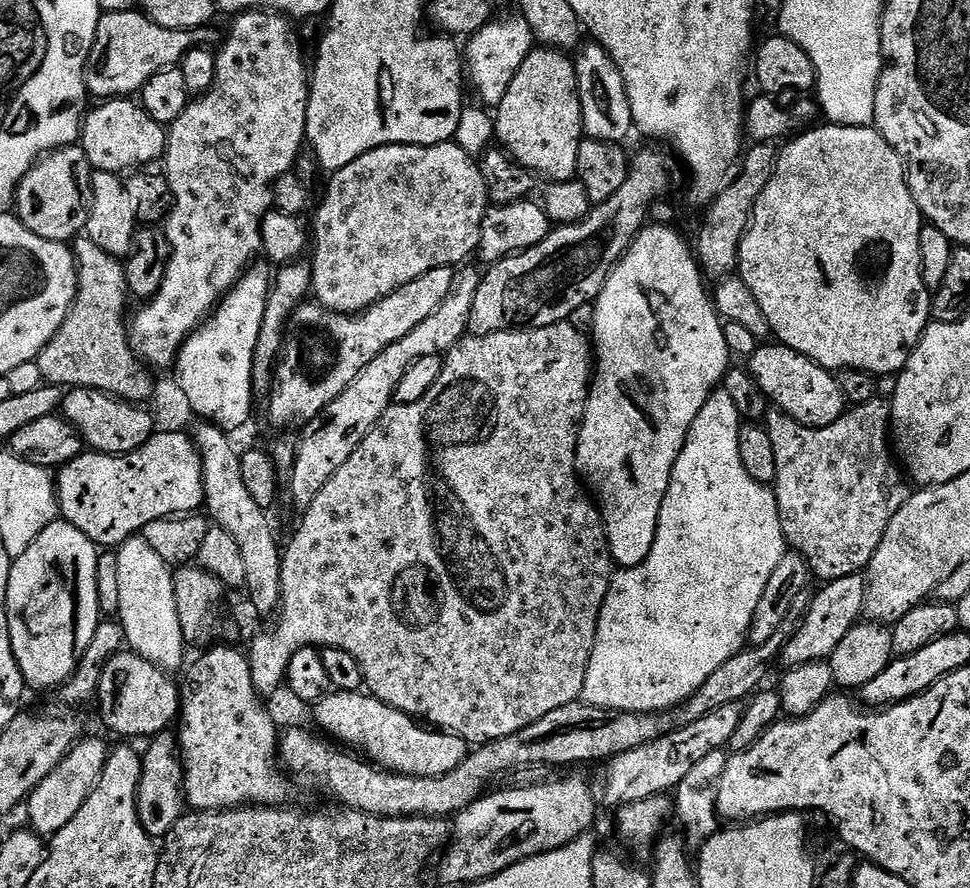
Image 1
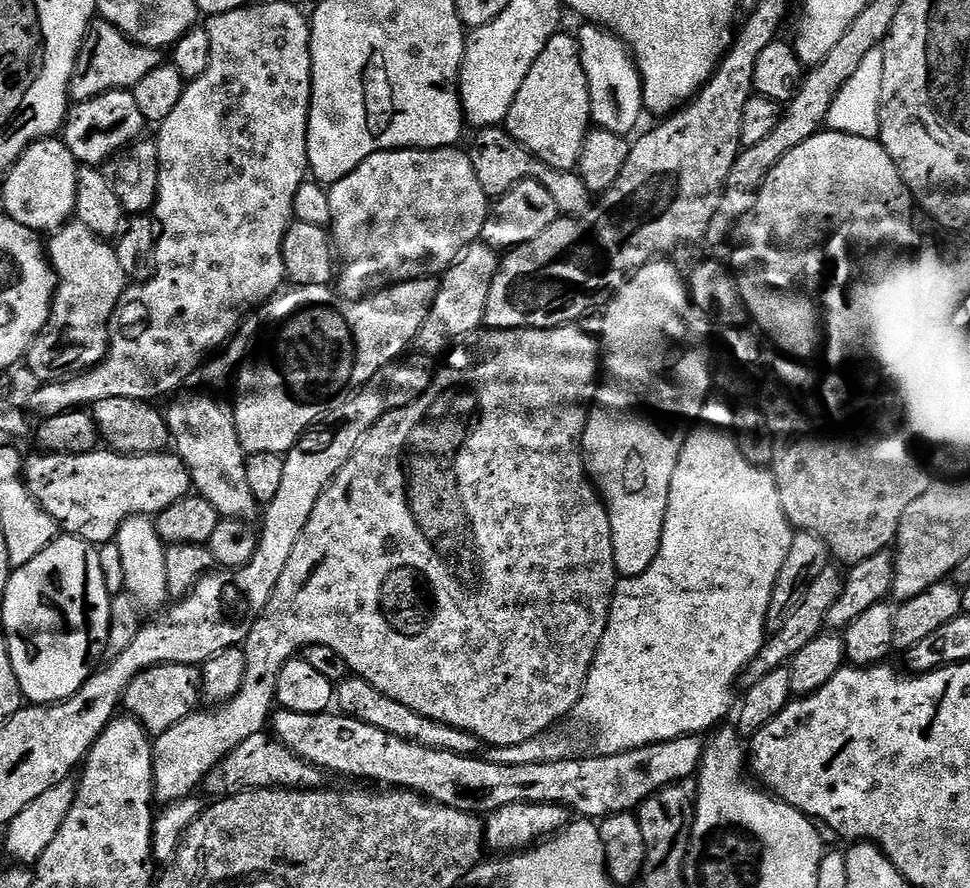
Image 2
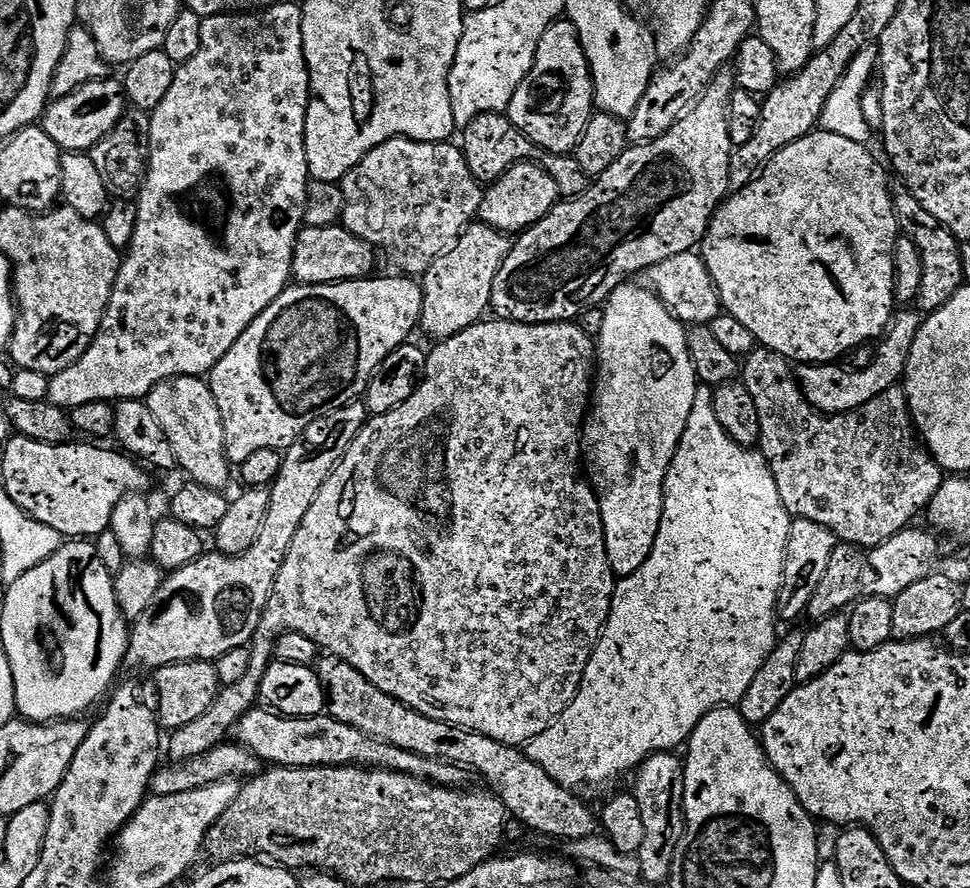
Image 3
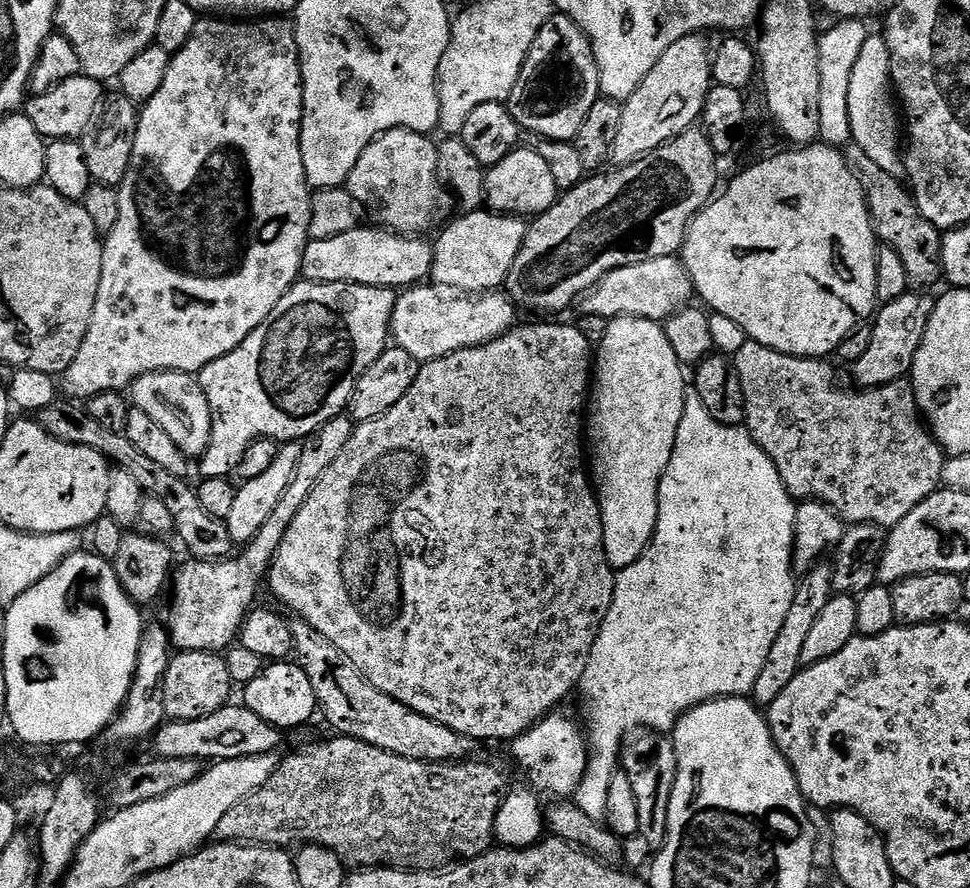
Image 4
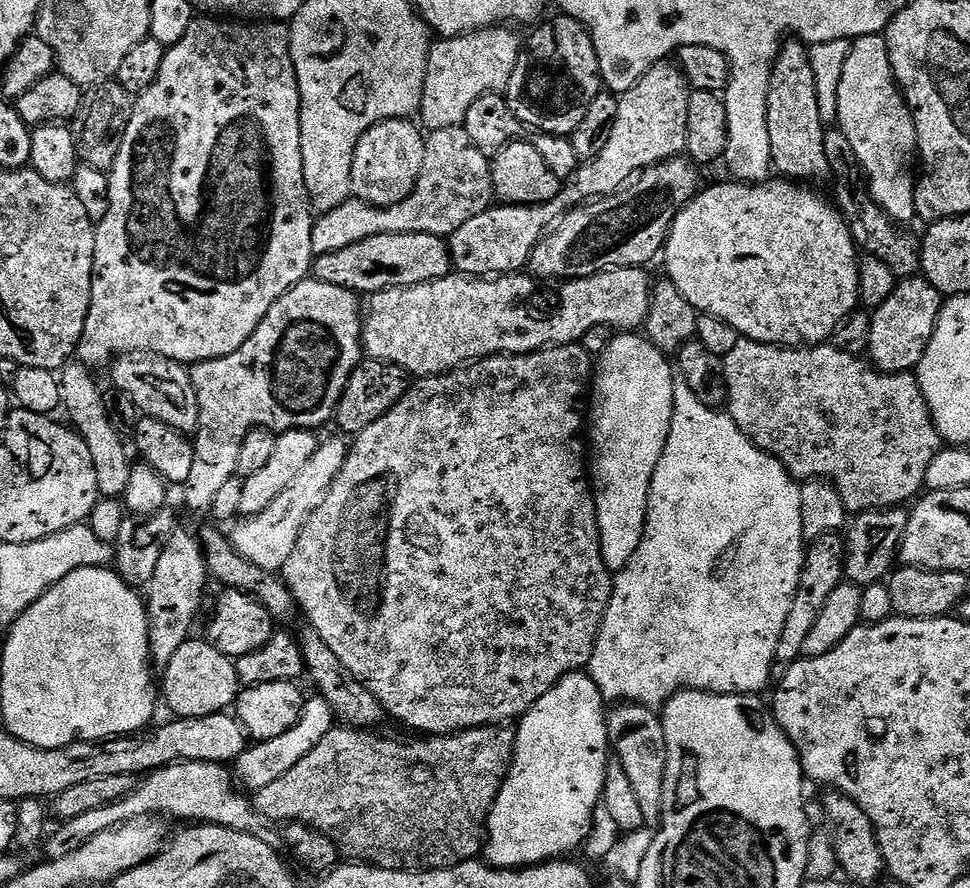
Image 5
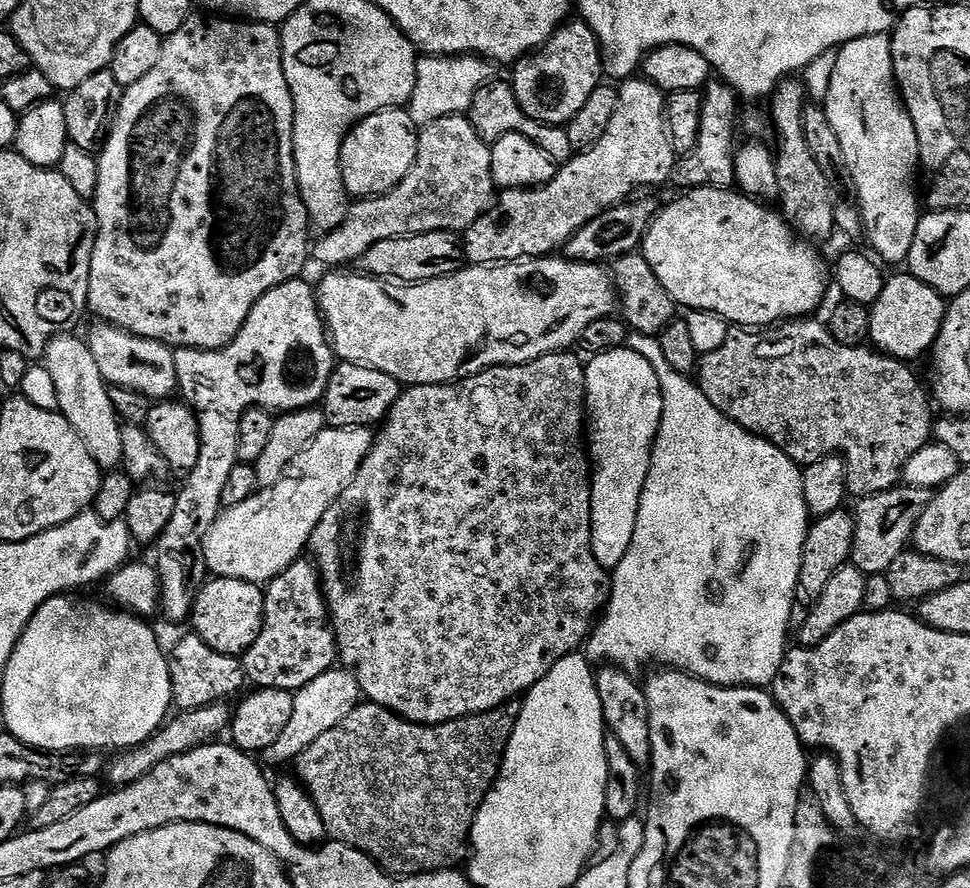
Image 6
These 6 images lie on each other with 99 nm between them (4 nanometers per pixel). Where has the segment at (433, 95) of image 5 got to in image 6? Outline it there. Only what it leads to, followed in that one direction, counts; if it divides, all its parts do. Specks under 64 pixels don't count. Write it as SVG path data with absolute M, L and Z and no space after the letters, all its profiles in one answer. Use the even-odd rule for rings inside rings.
M473 54L471 56L425 56L416 62L416 81L414 94L408 99L406 110L416 123L417 129L426 127L430 122L447 116L467 113L474 94L483 84L493 79L493 65Z

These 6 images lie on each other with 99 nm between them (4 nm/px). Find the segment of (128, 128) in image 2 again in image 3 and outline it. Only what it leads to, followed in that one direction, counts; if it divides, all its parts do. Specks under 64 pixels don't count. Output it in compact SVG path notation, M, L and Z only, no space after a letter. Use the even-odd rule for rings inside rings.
M105 78L102 80L91 80L89 84L82 84L74 94L70 94L61 100L52 100L44 110L42 126L54 142L64 152L91 153L92 147L124 117L126 111L126 97L123 83L119 79Z

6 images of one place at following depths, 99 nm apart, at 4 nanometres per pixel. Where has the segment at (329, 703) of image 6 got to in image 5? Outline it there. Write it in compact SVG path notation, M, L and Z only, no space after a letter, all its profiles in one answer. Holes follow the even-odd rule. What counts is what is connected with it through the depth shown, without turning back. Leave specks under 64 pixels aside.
M318 694L313 695L313 700L312 697L305 699L304 713L300 715L297 724L290 726L290 730L286 730L286 734L278 734L278 738L262 740L245 748L244 753L234 761L235 779L249 793L255 794L262 791L266 786L270 786L270 782L282 778L286 770L298 766L298 762L302 762L302 758L306 758L306 754L310 754L310 750L314 750L314 746L318 746L318 742L322 742L322 738L326 738L326 734L333 727L334 717L329 704Z

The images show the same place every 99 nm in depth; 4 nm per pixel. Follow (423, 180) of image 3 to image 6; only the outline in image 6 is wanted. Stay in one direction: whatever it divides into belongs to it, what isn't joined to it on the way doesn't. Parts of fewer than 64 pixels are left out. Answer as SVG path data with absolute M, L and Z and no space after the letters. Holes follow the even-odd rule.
M387 108L378 114L370 114L348 131L342 142L340 169L344 188L352 198L385 196L410 174L410 166L416 161L418 129L404 108Z

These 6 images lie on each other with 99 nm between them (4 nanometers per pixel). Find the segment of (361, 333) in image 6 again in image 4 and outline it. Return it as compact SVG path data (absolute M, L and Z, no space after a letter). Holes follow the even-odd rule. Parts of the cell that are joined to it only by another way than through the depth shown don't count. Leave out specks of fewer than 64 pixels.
M679 255L666 258L650 258L650 262L638 262L634 266L622 266L614 270L583 297L583 314L601 315L609 322L618 316L633 316L643 320L663 322L675 312L689 307L694 300L692 279ZM413 286L397 295L390 333L395 347L414 354L418 361L427 362L451 352L482 346L517 327L518 309L503 291L460 294L455 297L457 300L447 300L443 295L447 296L436 286Z

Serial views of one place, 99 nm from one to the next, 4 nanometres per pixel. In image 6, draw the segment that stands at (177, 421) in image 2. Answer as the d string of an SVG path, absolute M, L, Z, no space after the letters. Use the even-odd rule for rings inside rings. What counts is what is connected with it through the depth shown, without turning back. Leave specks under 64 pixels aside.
M100 322L95 326L97 328L86 336L86 343L94 354L94 362L98 362L98 370L102 370L102 378L109 386L134 390L152 402L163 402L177 391L174 351L169 345L160 340L133 336L113 324Z

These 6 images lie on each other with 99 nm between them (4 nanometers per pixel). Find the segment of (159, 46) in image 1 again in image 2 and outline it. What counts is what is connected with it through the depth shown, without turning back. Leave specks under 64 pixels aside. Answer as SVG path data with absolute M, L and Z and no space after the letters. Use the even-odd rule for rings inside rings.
M99 18L93 19L88 25L88 32L84 36L76 59L74 74L68 83L68 95L73 101L79 102L89 100L90 97L103 92L131 90L160 63L162 63L162 56L157 49L135 44L127 36L123 36L110 22Z

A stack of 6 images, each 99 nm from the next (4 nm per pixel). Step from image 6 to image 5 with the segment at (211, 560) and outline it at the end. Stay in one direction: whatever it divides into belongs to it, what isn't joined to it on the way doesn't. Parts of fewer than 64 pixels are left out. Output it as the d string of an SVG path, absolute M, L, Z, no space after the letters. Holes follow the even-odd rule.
M347 439L344 440L328 440L325 444L323 441L308 459L306 466L302 466L298 478L294 478L294 482L290 482L290 486L286 486L286 490L282 490L282 494L278 494L278 498L274 498L274 502L266 506L266 510L256 516L241 519L235 525L237 528L230 532L230 539L242 558L254 562L256 566L262 566L262 570L267 572L279 573L283 569L290 554L294 554L294 546L310 514L322 502L346 462L350 444Z

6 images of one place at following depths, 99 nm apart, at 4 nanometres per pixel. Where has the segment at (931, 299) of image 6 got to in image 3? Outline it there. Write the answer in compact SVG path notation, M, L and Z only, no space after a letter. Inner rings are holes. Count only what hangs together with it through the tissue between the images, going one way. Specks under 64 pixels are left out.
M897 311L888 331L875 345L870 366L865 368L849 368L836 362L799 365L795 369L796 380L804 391L804 397L817 412L823 412L825 416L837 416L843 412L858 410L858 406L866 406L866 402L870 402L870 398L878 398L882 390L897 387L903 381L910 350L914 346L914 338L918 338L921 323L922 316L919 311Z

